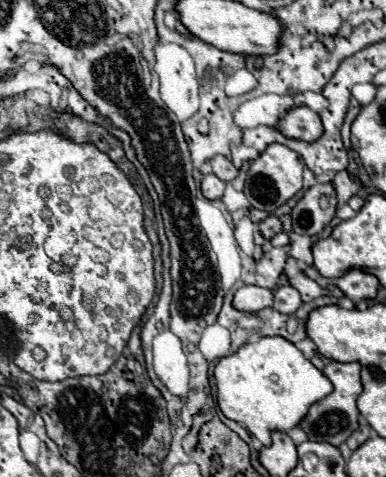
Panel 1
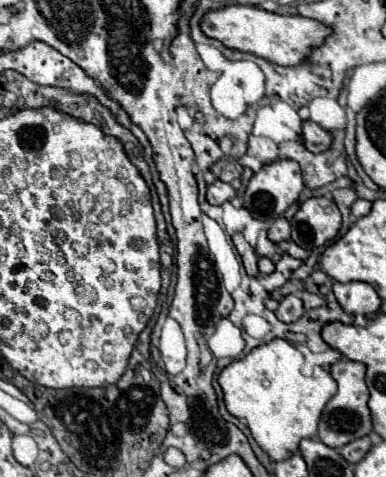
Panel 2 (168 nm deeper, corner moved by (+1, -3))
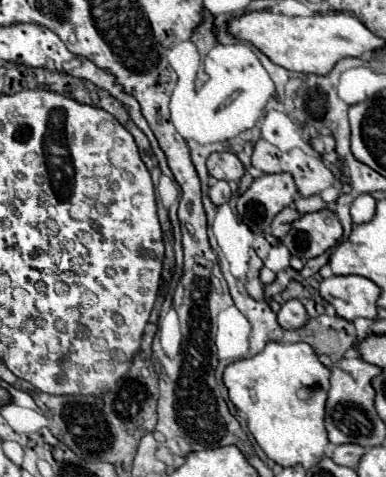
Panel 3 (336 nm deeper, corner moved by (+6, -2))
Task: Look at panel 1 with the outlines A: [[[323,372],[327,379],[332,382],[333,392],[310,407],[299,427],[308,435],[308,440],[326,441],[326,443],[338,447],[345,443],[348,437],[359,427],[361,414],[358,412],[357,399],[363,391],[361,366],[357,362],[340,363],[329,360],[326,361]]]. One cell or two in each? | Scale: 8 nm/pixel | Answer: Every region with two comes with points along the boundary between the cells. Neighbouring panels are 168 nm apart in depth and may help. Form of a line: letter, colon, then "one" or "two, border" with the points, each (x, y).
A: one

